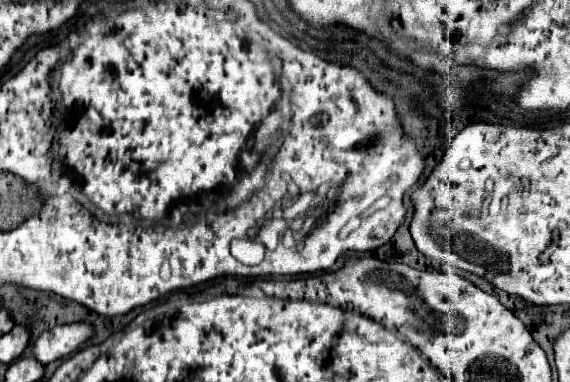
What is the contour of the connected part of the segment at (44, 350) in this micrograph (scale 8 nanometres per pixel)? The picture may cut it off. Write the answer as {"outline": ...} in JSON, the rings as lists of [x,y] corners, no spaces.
{"outline":[[[73,322],[63,326],[53,326],[41,334],[35,342],[35,358],[41,364],[65,358],[75,352],[93,336],[93,326],[89,322]]]}

